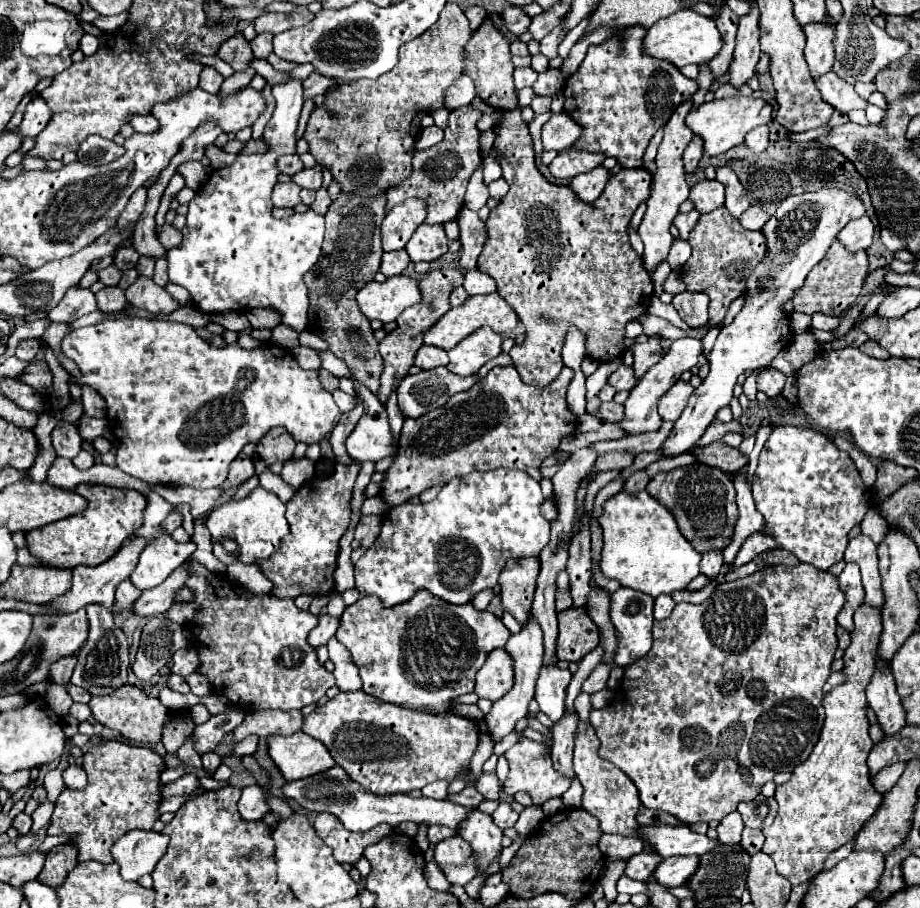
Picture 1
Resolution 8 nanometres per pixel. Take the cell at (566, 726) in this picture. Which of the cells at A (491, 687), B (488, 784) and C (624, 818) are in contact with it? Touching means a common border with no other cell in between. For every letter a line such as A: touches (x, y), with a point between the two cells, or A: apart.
A: apart
B: apart
C: touches (573, 749)

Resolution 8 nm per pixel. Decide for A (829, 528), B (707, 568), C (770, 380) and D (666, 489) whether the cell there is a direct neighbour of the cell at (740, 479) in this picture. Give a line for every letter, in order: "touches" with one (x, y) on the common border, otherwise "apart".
A: touches (756, 506)
B: touches (723, 557)
C: apart
D: touches (737, 510)

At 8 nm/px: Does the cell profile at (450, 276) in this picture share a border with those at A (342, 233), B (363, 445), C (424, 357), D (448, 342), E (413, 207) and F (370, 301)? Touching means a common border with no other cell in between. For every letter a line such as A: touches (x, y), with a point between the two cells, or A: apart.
A: touches (382, 367)
B: touches (378, 399)
C: touches (416, 353)
D: touches (434, 325)
E: apart
F: touches (415, 304)

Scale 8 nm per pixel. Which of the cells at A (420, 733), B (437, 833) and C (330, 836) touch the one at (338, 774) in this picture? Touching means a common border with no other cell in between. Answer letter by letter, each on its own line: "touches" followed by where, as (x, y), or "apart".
A: touches (364, 786)
B: touches (444, 826)
C: touches (353, 830)

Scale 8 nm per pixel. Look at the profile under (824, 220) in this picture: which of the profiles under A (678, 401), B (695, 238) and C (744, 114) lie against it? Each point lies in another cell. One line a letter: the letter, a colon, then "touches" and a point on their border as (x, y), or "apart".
A: touches (685, 406)
B: touches (759, 262)
C: apart

